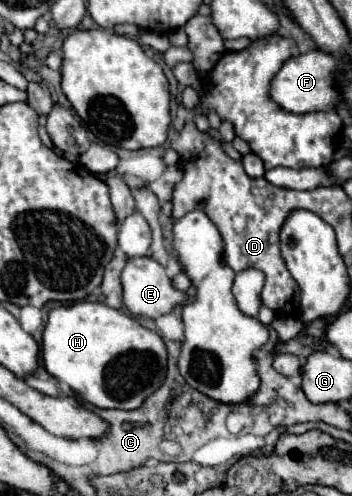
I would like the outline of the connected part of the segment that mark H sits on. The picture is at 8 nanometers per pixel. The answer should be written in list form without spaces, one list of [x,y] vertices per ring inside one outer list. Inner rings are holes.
[[[74,302],[68,306],[56,306],[48,314],[48,324],[42,336],[42,360],[46,370],[60,382],[68,384],[82,400],[98,406],[98,408],[122,408],[136,410],[144,404],[144,400],[156,392],[166,380],[166,364],[168,350],[164,340],[140,326],[132,316],[122,310],[110,308],[102,302]]]

